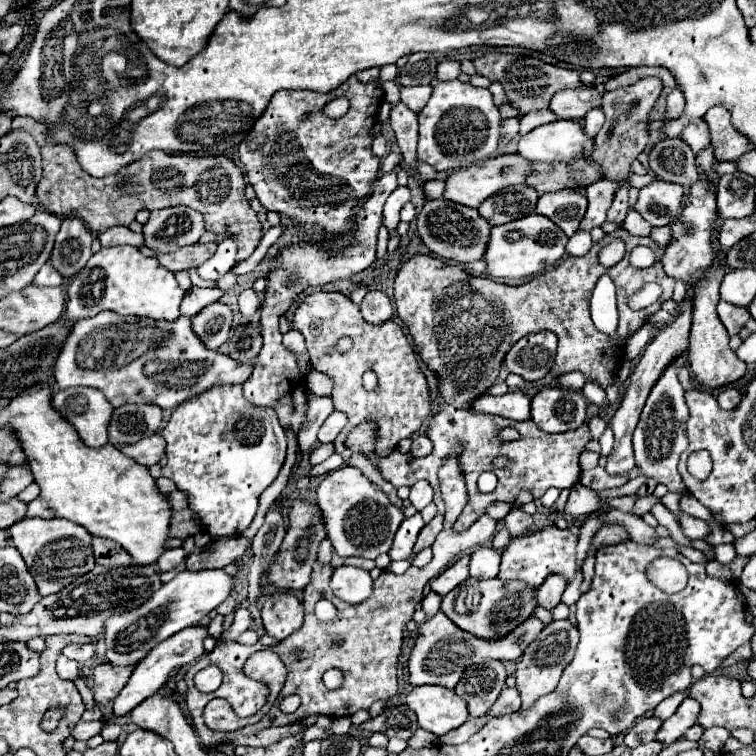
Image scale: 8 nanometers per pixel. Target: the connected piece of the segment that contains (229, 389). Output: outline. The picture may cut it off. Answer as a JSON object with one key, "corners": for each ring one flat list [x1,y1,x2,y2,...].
{"corners":[[242,384,214,386,194,400,186,400,174,408,166,428,162,430,166,440,168,464,162,468,162,476,170,478,180,492,186,494,190,510,202,520,204,530,212,538,240,536,252,522,258,496,274,482,284,458,286,458,286,434,272,408,258,408,250,404,242,394]]}

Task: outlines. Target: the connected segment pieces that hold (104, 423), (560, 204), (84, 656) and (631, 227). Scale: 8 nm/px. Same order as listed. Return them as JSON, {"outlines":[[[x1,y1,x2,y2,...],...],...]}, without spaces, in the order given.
{"outlines":[[[66,388,54,394,52,404,78,430,86,446,100,448,108,442,108,424,114,408,100,390]],[[580,190,550,192,540,196,536,212,558,224,566,232,566,236,572,236,586,214,586,204,588,204,586,196]],[[88,642,88,644,68,644,64,650,62,650,64,656,84,664,86,660,90,660,94,656,94,644]],[[628,210,628,216,624,220,624,228,632,236,650,236,650,230,652,230,652,226,642,216,638,216,638,212,634,212,634,210]]]}

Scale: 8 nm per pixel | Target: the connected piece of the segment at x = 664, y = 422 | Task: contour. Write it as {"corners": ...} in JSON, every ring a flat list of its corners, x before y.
{"corners":[[686,354,680,356,672,364,672,368,666,368,666,372,658,380,658,384,652,388,652,392,646,400,646,406,642,410,640,422,634,430,634,454,636,454,636,464,642,470,642,474,646,478,654,478,656,482,664,484,670,492,678,492,678,494,688,494,686,484,682,482,682,476,676,470,678,456,688,446,688,438,686,438,688,408,684,402,684,388,678,382,678,370,684,364,688,364]]}

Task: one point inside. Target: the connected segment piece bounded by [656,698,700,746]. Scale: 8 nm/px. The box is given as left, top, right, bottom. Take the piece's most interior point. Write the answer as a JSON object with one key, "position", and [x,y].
{"position":[687,714]}

